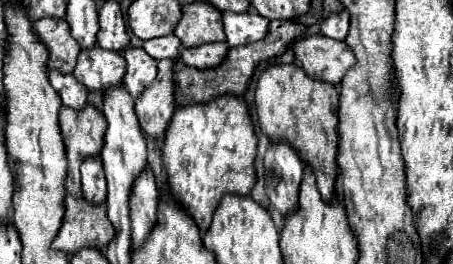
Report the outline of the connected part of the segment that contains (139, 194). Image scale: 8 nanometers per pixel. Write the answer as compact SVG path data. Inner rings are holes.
M149 166L139 174L133 182L129 196L129 218L131 218L131 246L141 246L149 230L153 230L157 222L157 200L159 190L155 184L155 176Z

